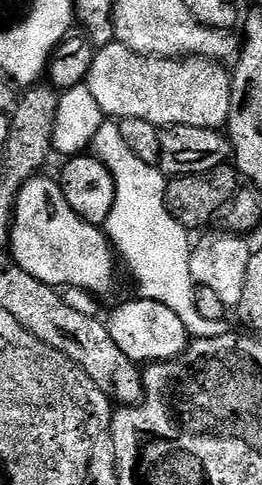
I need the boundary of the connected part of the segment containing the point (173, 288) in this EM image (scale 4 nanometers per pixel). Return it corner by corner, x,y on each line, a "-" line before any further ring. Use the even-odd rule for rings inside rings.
106,120
102,128
98,128
98,136
94,136
90,150
98,161
110,168
114,176
116,195
114,208
110,208
106,223
106,233
113,251
122,262
124,257
124,262
140,289
137,290
139,297
166,304
166,308
170,308
170,312
174,312
174,316
182,320
193,339
225,334
224,322
202,320
198,308
194,308
190,289
190,256
194,242
193,239
188,239
191,238
190,231
168,211
164,199
165,175
156,166
146,164
146,160
138,160
138,156
130,152
130,147
126,140
122,140
122,132
115,121

